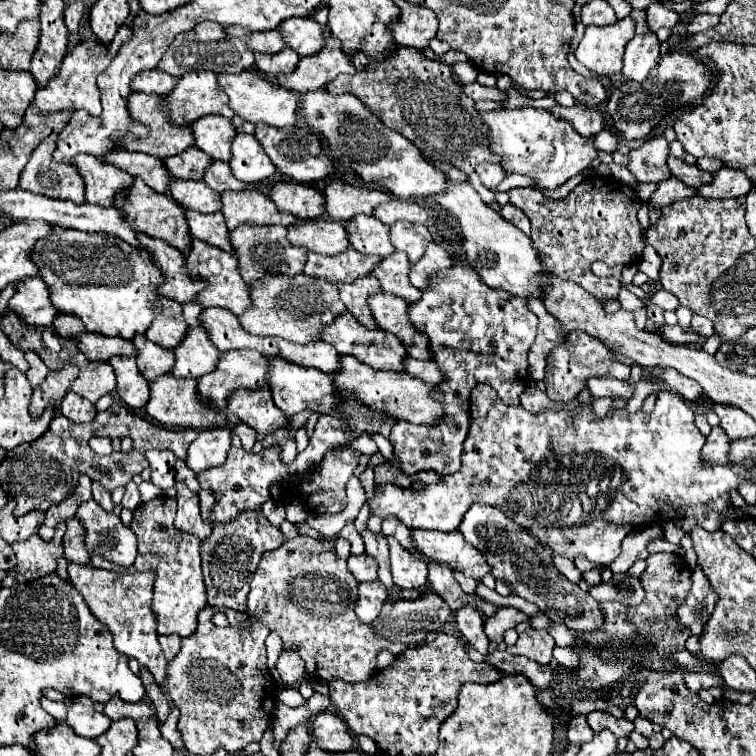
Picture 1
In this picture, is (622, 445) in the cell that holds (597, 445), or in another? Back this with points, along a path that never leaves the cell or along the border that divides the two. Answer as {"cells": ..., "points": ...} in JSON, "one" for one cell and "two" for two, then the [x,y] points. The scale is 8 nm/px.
{"cells":"one","points":[[620,442]]}

